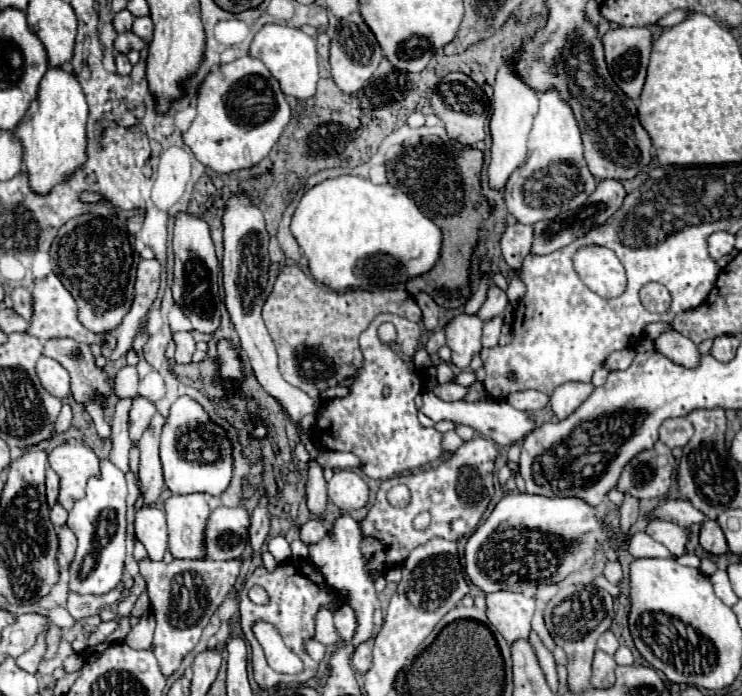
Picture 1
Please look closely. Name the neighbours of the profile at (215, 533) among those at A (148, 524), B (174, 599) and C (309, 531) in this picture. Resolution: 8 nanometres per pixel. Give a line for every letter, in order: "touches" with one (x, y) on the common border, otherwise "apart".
A: apart
B: touches (223, 560)
C: apart

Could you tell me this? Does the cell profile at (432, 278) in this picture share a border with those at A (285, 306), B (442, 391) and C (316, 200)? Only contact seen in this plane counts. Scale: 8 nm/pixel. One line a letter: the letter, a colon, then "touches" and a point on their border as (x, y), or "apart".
A: touches (408, 292)
B: apart
C: touches (420, 211)

